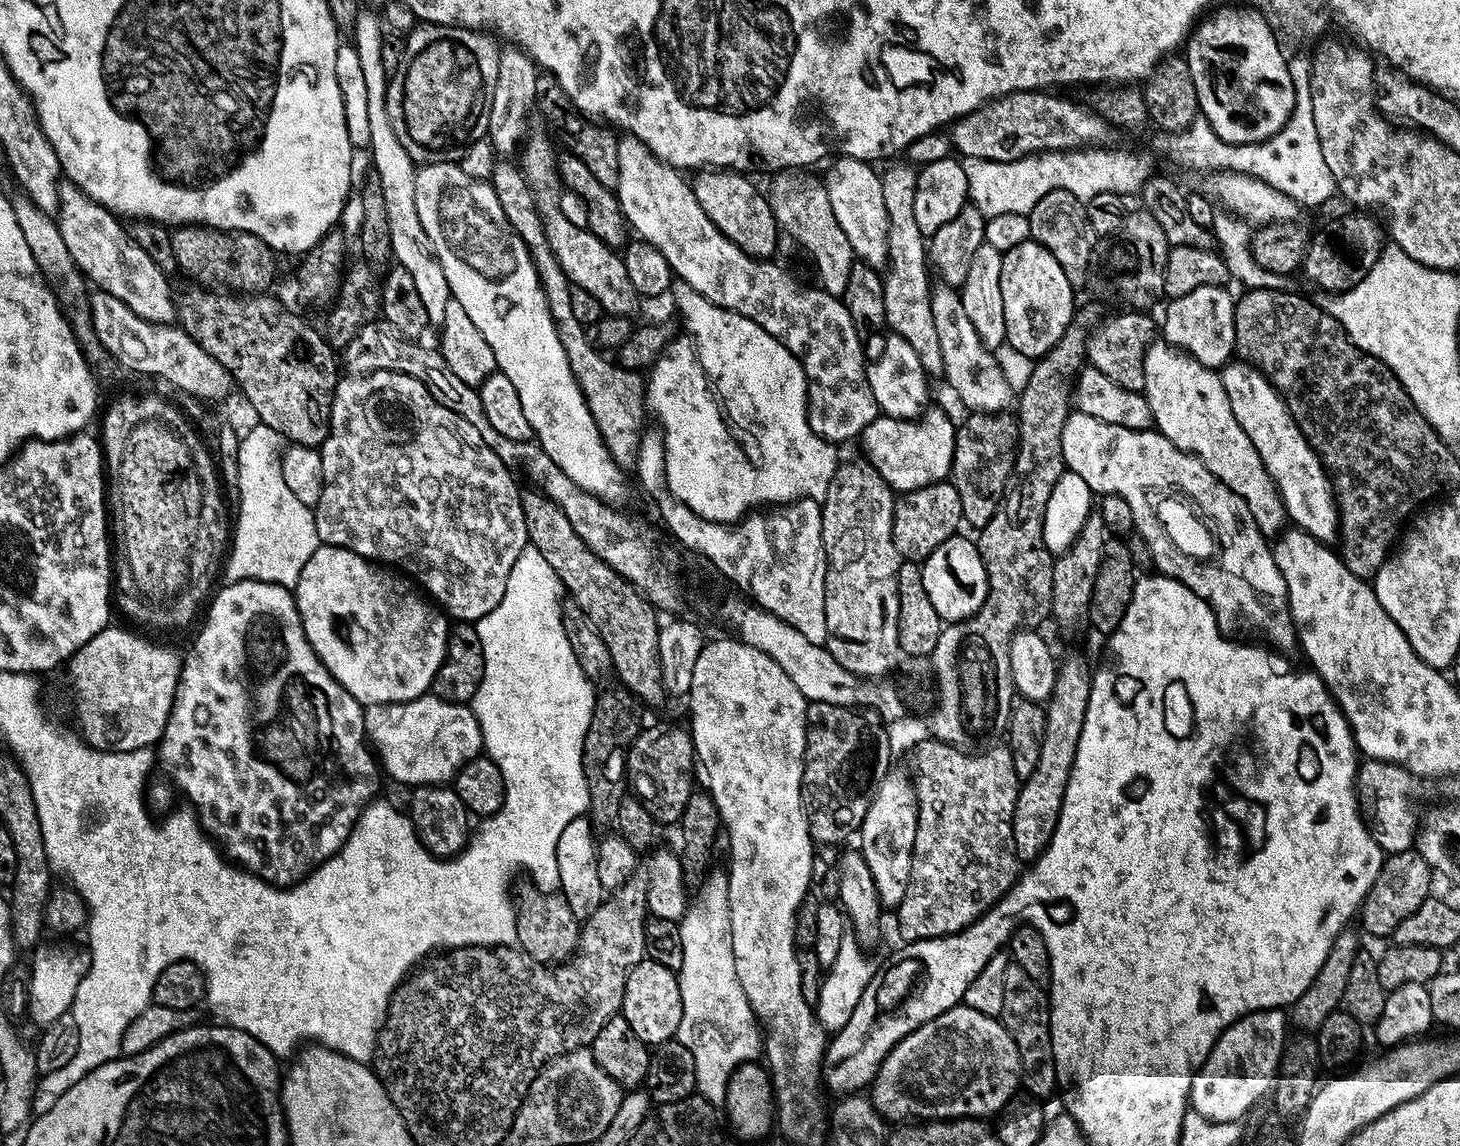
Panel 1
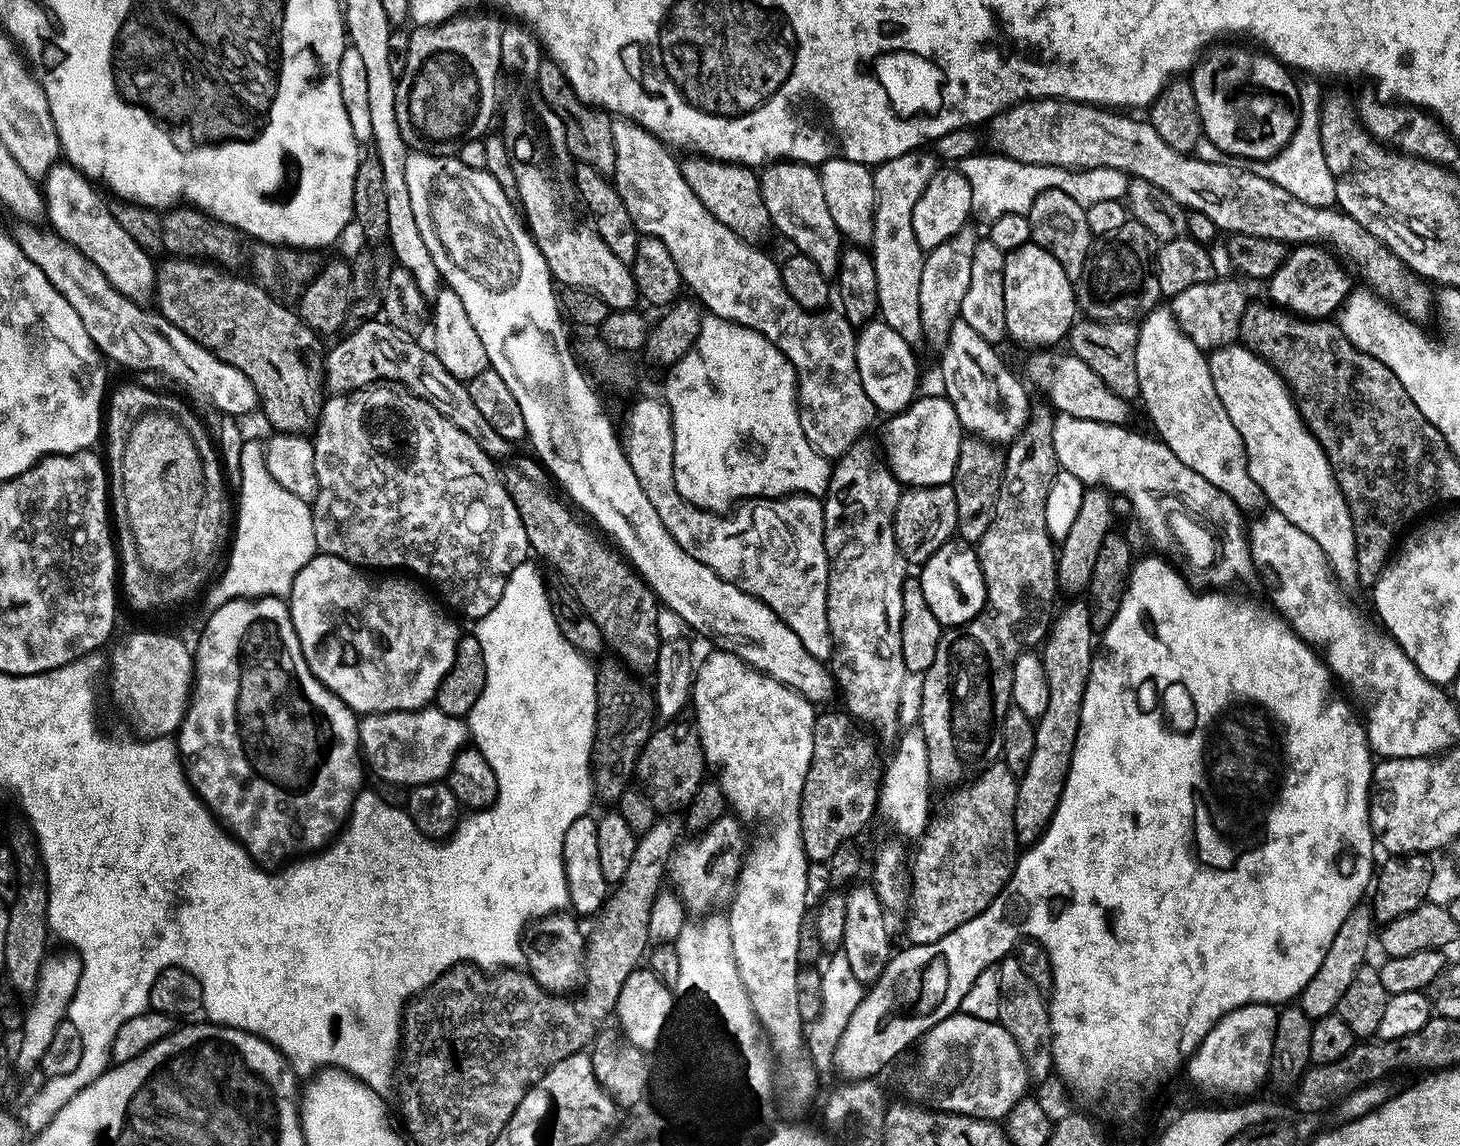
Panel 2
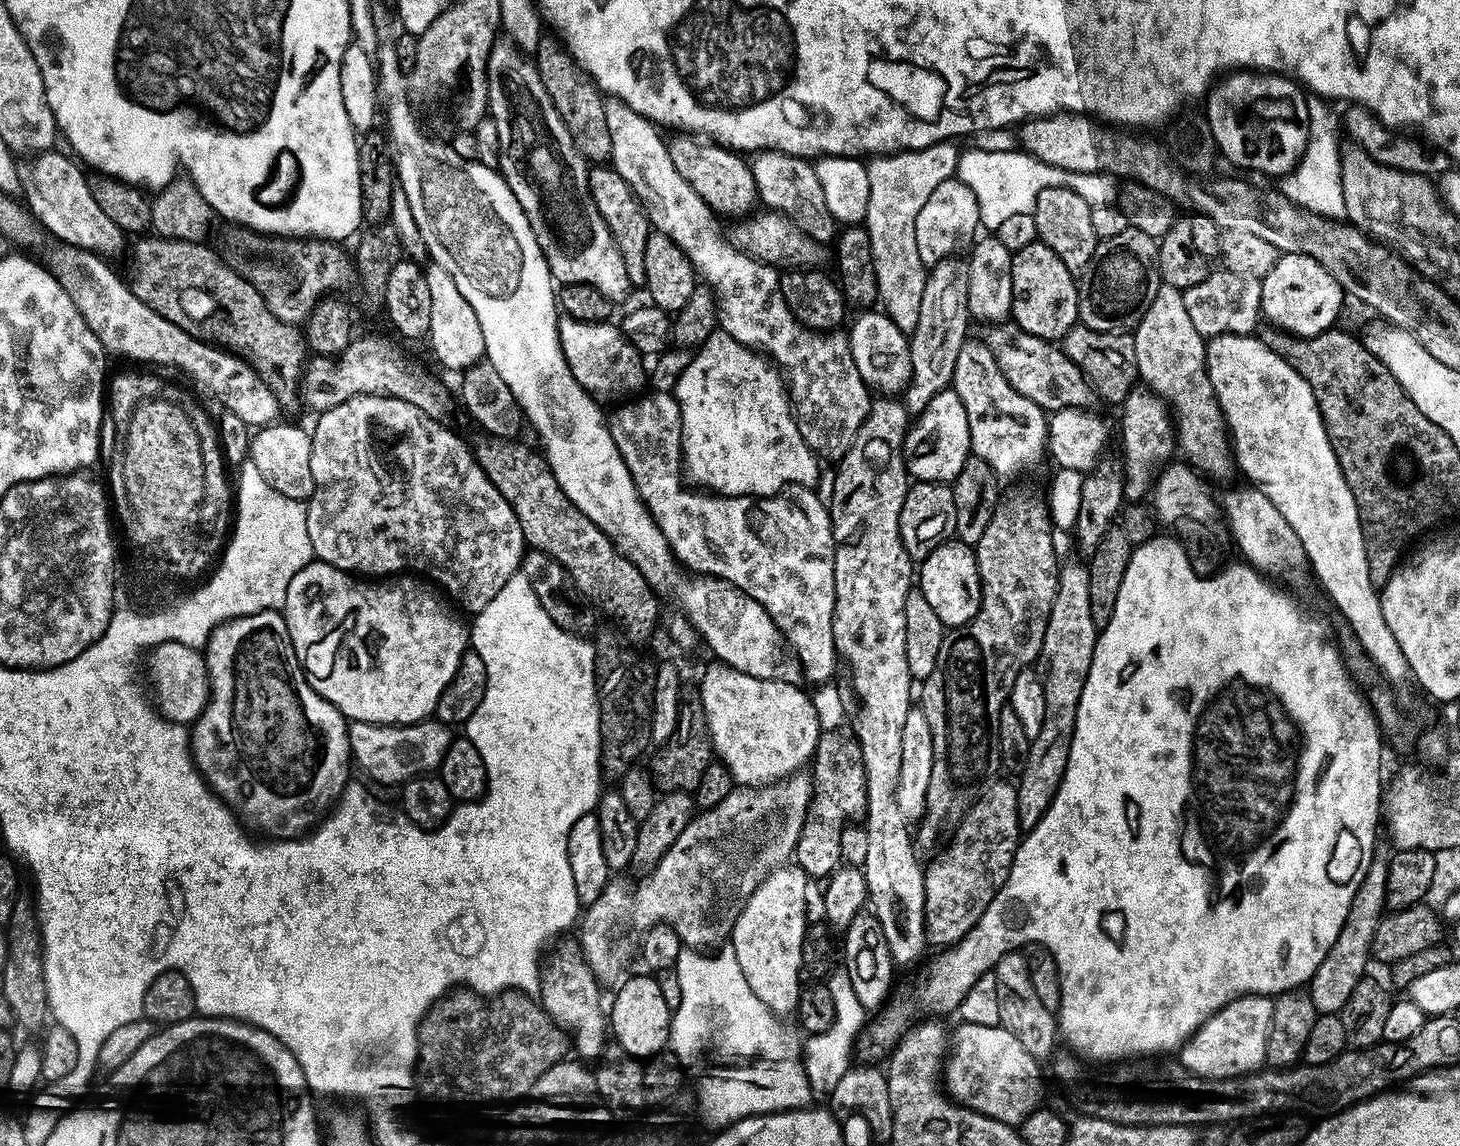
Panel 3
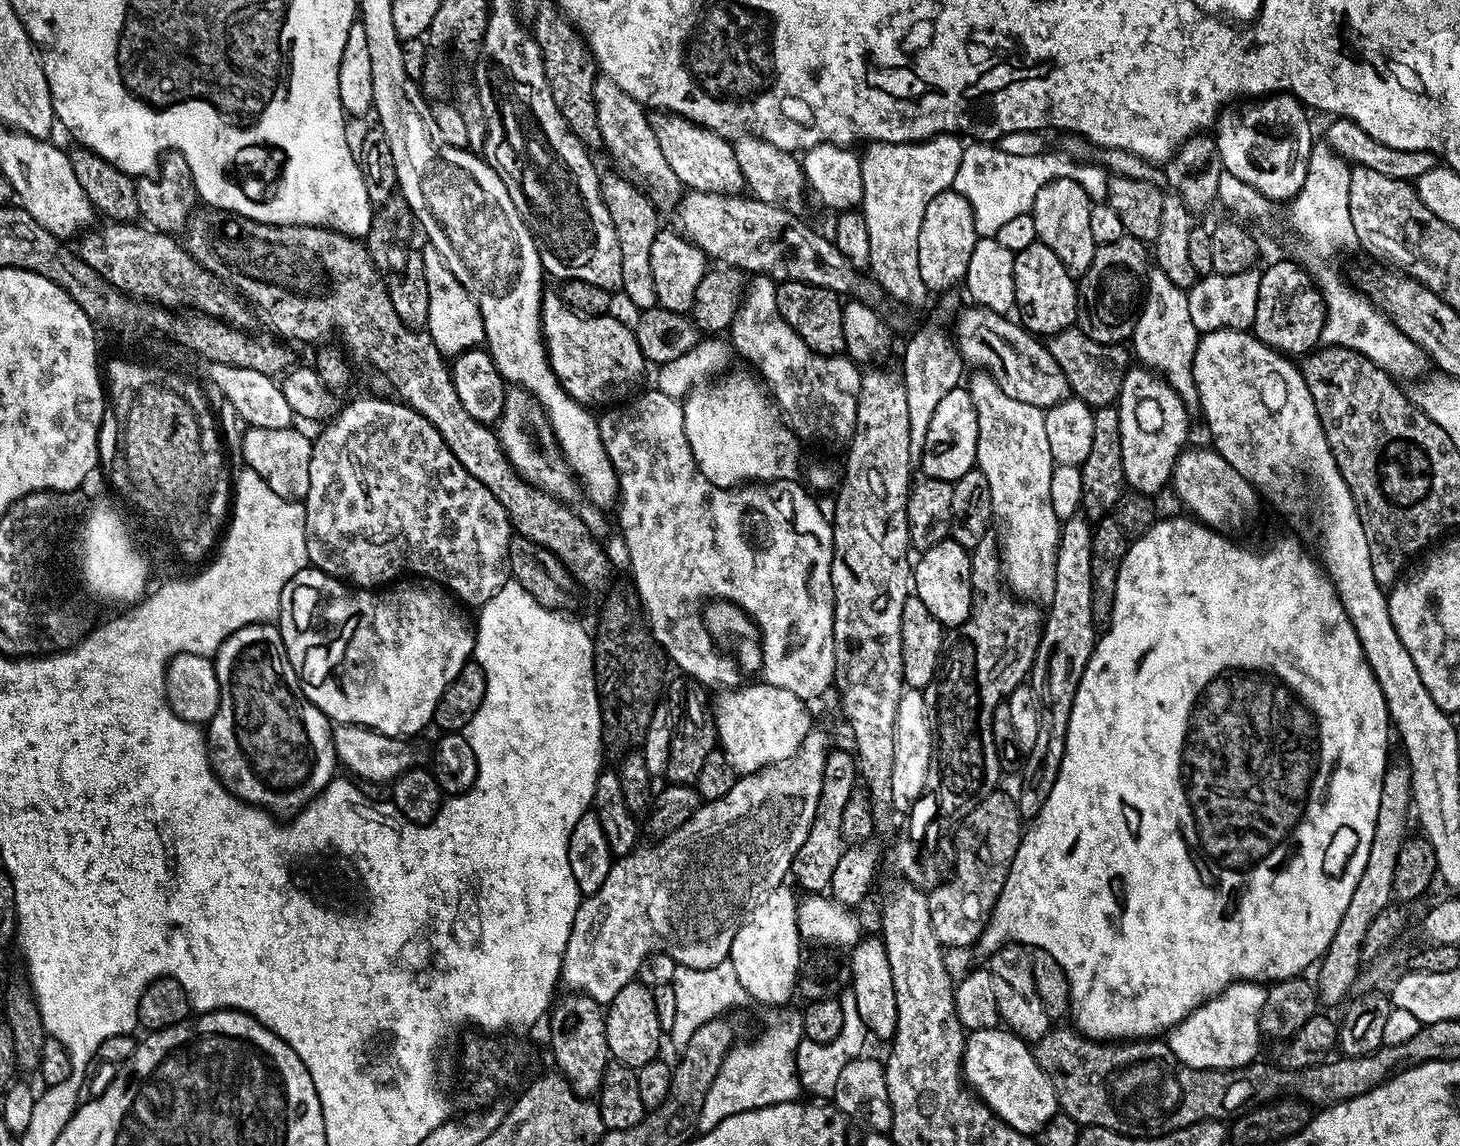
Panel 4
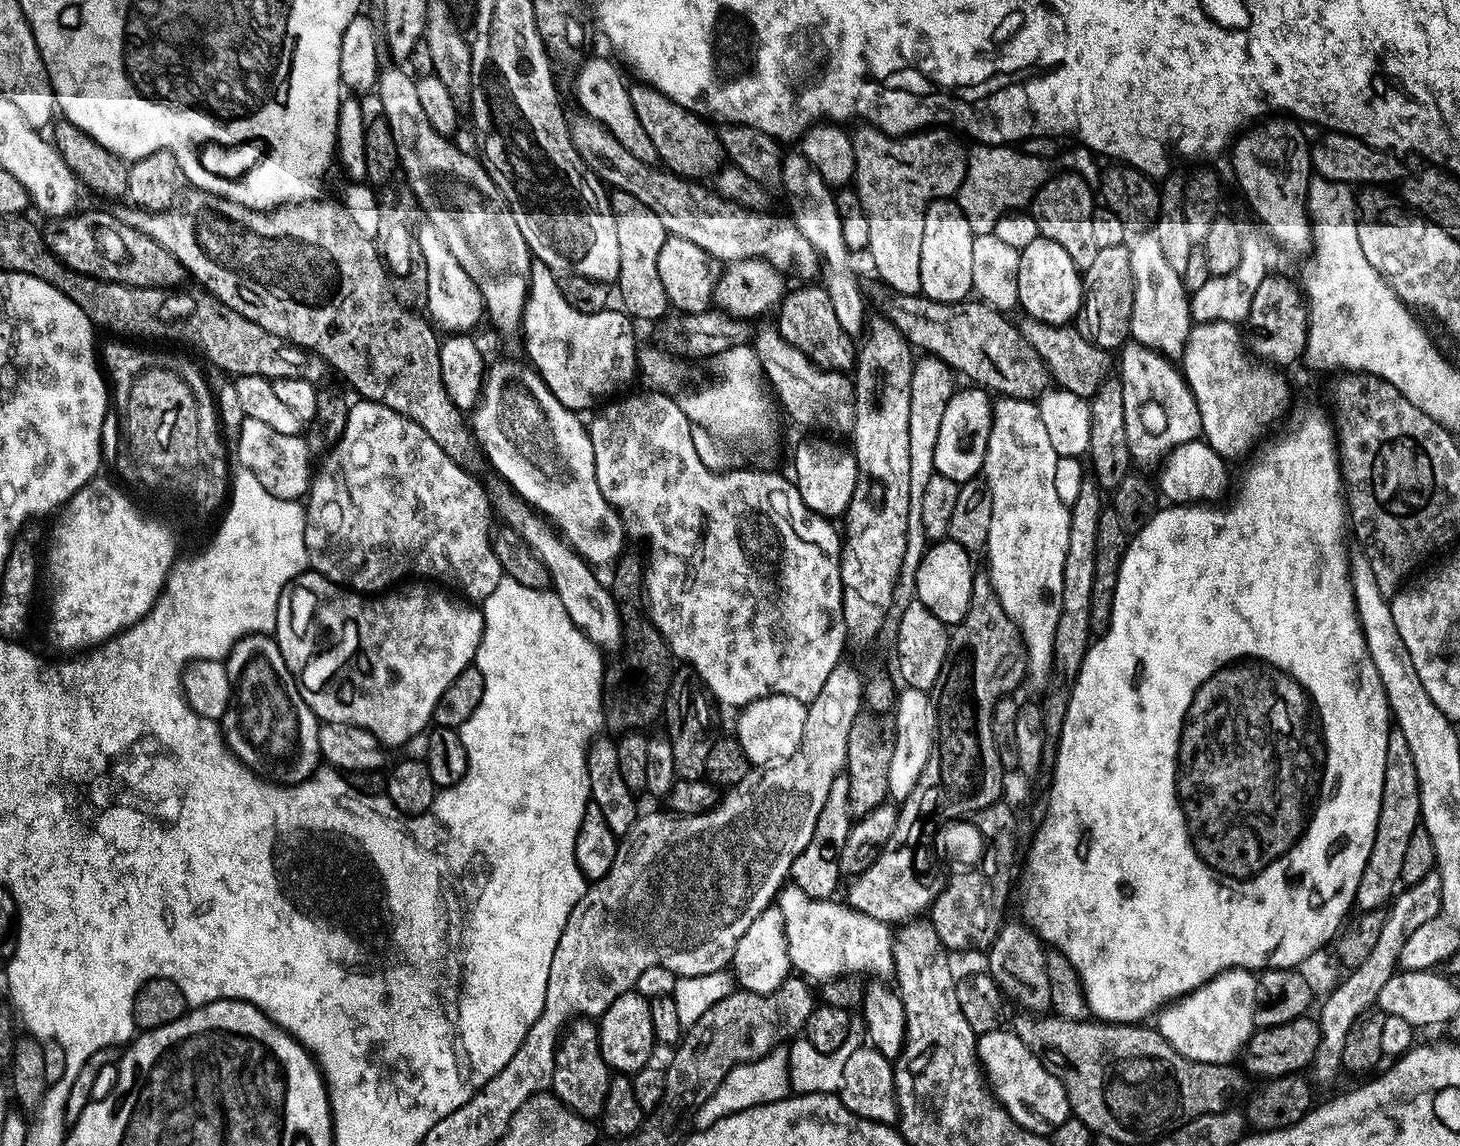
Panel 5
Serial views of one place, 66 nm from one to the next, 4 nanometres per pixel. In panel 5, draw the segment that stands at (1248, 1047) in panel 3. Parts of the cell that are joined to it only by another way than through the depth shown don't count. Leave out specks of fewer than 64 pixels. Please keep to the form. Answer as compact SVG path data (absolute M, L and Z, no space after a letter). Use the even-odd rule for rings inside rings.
M1228 968L1214 979L1159 1009L1158 1031L1178 1054L1194 1062L1232 1064L1256 1028L1258 980L1247 968Z

